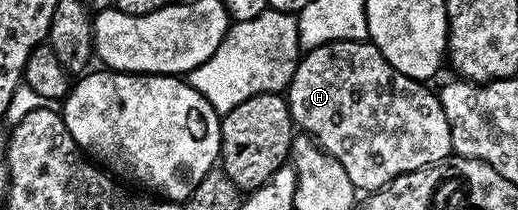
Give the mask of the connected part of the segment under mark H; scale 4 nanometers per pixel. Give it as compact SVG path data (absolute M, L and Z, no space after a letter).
M371 41L364 42L328 42L314 50L307 50L302 53L293 79L287 87L287 97L289 100L289 111L293 117L293 125L298 131L307 133L321 146L326 154L343 166L347 176L350 177L358 191L372 192L374 190L382 190L388 182L395 180L399 176L403 176L407 172L415 172L424 166L430 166L436 162L441 162L444 158L453 154L453 141L451 140L451 128L447 124L447 116L441 107L441 99L436 93L433 94L428 90L429 87L424 81L417 81L403 75L397 71L391 64L380 54L379 48L374 46Z

